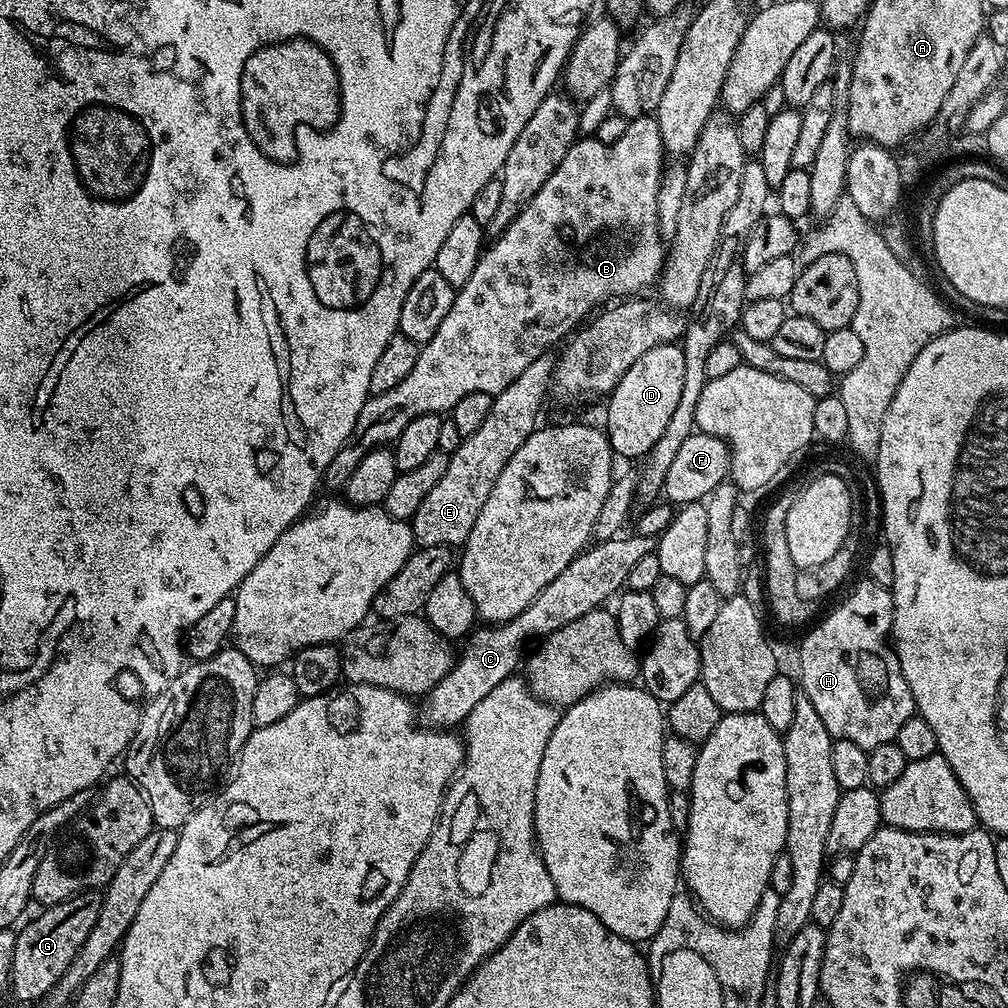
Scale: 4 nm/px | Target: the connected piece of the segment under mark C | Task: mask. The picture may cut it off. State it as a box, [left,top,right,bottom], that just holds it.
[419,535,657,730]

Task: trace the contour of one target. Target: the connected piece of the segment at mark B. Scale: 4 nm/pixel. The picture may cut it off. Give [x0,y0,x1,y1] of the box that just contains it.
[326,115,666,490]

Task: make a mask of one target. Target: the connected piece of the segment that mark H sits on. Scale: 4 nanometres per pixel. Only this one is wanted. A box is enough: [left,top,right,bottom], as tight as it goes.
[798,580,916,750]

